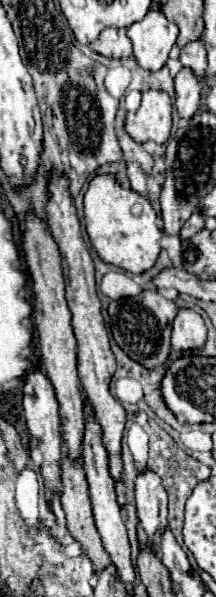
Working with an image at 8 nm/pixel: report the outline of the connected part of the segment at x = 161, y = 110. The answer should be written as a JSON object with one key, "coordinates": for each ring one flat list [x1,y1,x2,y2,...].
{"coordinates":[[164,90,142,92,142,104,136,112,126,114,124,128,138,144,154,140,164,144,170,138,172,100]]}

